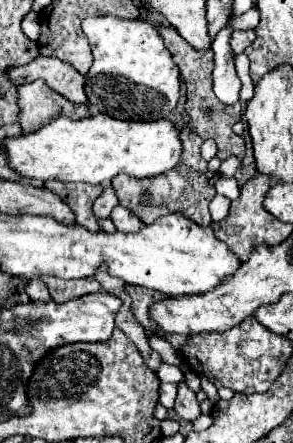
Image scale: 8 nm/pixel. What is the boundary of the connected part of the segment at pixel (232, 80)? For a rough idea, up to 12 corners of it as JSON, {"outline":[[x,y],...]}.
{"outline":[[233,28],[213,40],[213,90],[229,106],[239,102],[241,80],[231,50]]}

